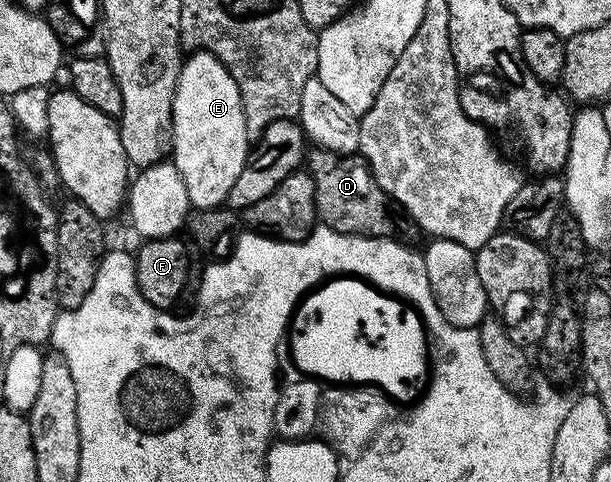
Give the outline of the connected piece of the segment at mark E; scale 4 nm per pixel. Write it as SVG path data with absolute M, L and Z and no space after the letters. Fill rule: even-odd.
M196 51L188 54L183 66L179 68L173 97L171 155L177 173L181 173L181 181L185 181L185 193L189 193L192 208L204 211L210 207L223 207L229 197L229 189L233 189L241 169L245 169L248 154L249 136L237 81L233 81L225 65L221 65L219 58L211 52Z

